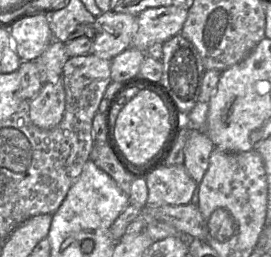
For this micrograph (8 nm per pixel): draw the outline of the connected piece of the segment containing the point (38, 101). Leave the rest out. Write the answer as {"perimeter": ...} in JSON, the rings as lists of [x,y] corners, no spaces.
{"perimeter":[[[62,78],[57,82],[46,82],[38,94],[28,103],[28,111],[34,125],[42,129],[52,129],[57,126],[65,111],[65,91]]]}

